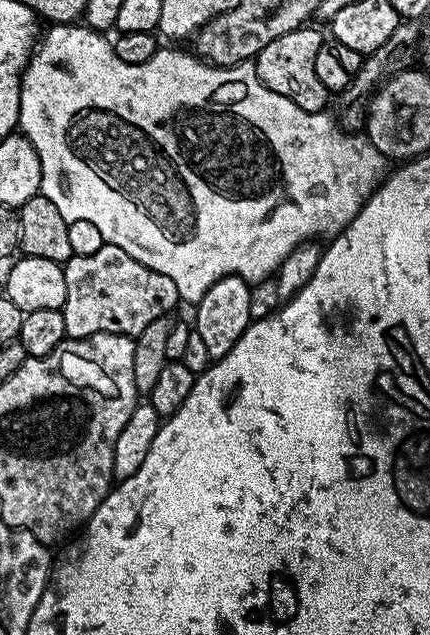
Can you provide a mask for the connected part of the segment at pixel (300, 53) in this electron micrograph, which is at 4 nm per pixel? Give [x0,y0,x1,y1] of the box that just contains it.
[253,24,329,114]

